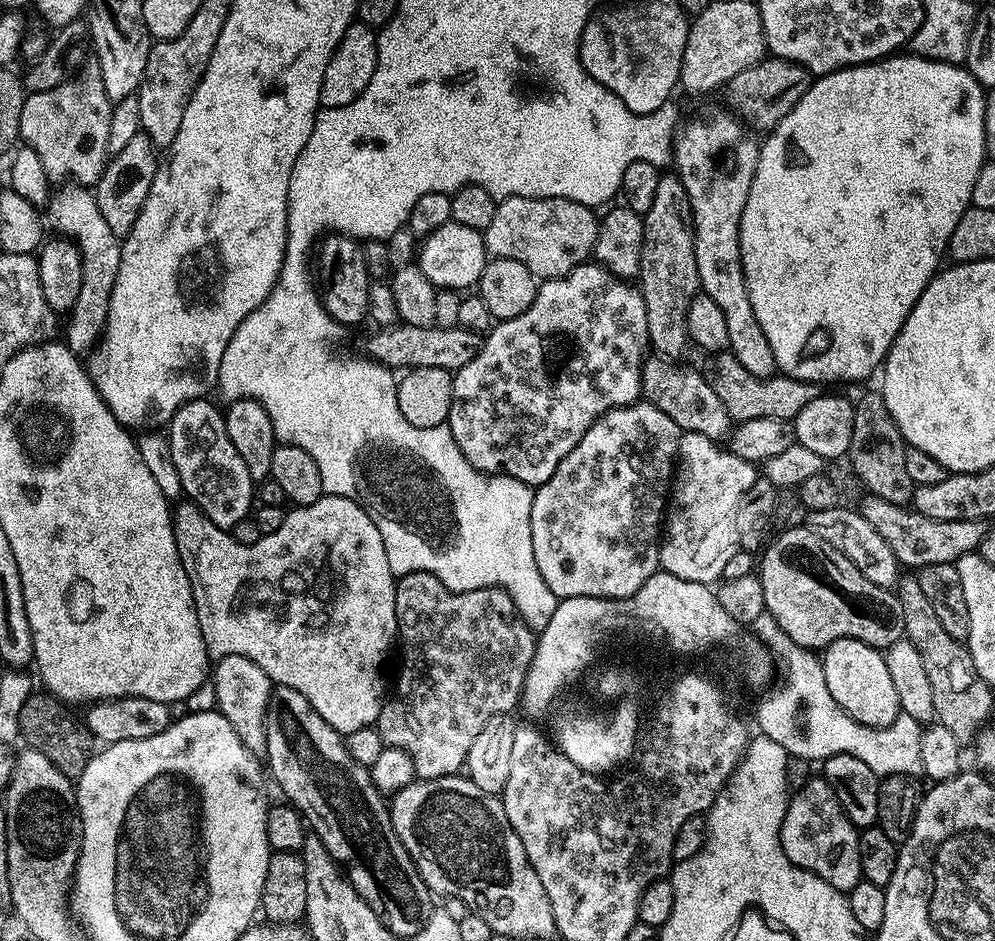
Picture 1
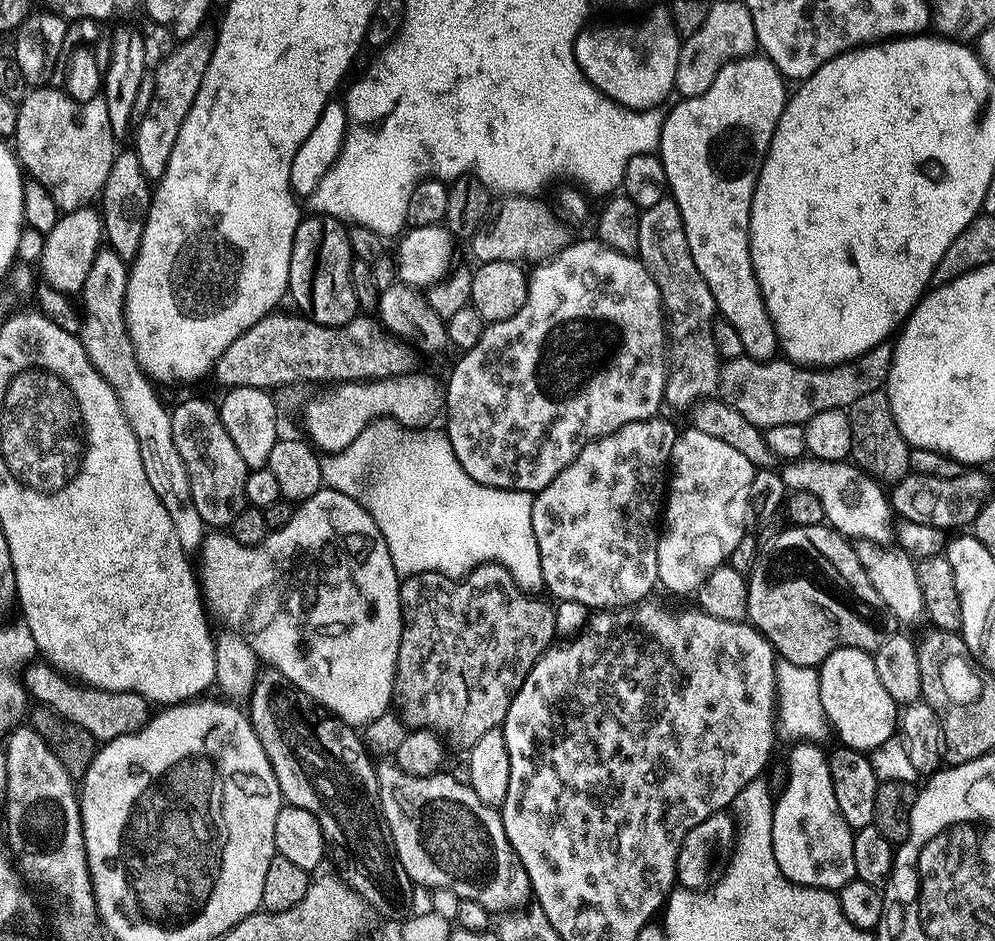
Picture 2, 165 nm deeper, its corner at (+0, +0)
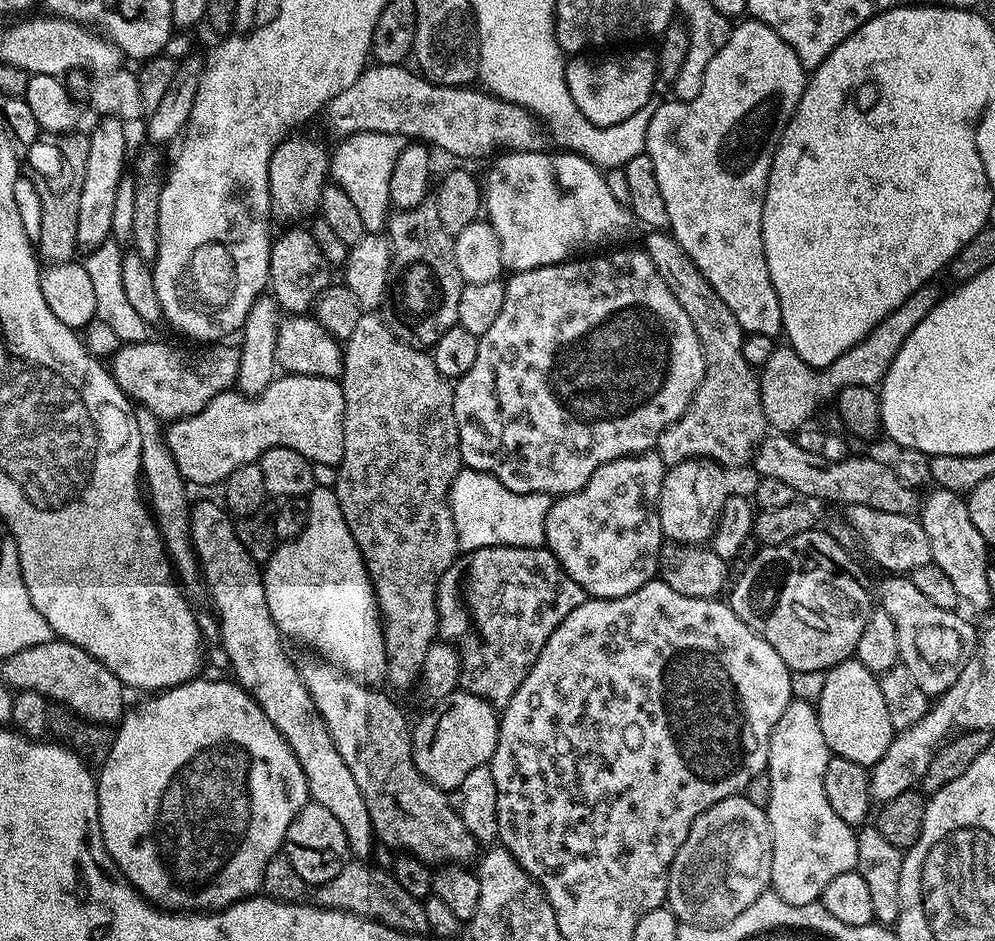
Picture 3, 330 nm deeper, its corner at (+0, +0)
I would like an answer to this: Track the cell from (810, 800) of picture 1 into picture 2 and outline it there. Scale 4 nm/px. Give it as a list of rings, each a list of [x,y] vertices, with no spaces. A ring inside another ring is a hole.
[[[796,742],[791,745],[792,753],[788,756],[788,781],[784,784],[784,793],[779,793],[772,810],[772,849],[774,858],[782,870],[782,874],[787,880],[793,880],[795,884],[801,884],[807,888],[826,888],[829,890],[839,890],[844,884],[848,884],[854,879],[856,871],[854,870],[854,835],[853,829],[849,828],[846,818],[838,810],[838,801],[834,799],[834,782],[830,778],[830,766],[828,765],[829,753],[820,749],[821,745],[816,742]]]

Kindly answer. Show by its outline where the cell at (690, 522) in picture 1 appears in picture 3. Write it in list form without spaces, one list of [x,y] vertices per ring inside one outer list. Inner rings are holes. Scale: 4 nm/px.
[[[687,458],[673,463],[665,471],[664,481],[660,483],[660,499],[658,501],[658,511],[660,514],[660,531],[669,541],[680,546],[700,546],[711,541],[721,513],[728,505],[728,499],[737,495],[744,484],[744,476],[740,472],[735,472],[732,468],[723,468],[720,464],[715,464],[712,458]]]

